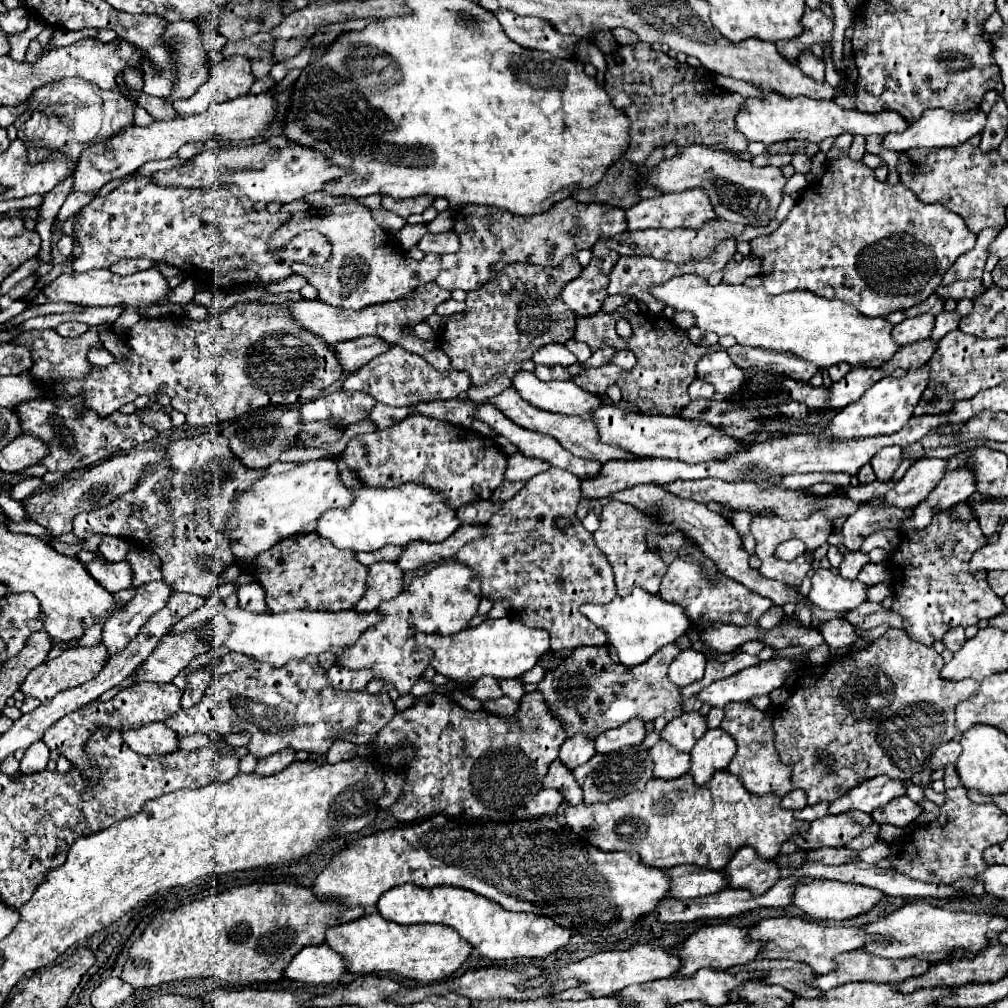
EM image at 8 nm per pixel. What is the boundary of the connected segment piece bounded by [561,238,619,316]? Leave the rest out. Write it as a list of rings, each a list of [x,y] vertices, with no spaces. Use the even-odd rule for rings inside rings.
[[[605,238],[593,246],[593,258],[589,266],[583,268],[583,272],[561,292],[563,302],[577,316],[591,316],[601,310],[601,304],[607,296],[609,274],[617,260],[619,254],[605,246]]]

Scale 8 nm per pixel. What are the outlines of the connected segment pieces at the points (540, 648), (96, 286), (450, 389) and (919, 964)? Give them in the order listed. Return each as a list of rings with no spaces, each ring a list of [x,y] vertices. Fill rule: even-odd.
[[[499,618],[499,620],[485,620],[475,628],[465,628],[453,636],[441,634],[417,634],[417,644],[427,646],[433,650],[431,666],[451,678],[451,680],[467,680],[467,678],[481,678],[481,676],[495,676],[495,678],[519,678],[527,670],[531,670],[549,648],[549,632],[529,628],[521,624],[517,618]]]
[[[155,264],[149,270],[135,272],[129,276],[117,276],[117,274],[111,274],[109,270],[89,270],[83,274],[77,274],[77,272],[61,274],[43,292],[47,294],[51,302],[69,302],[69,304],[83,304],[83,306],[119,306],[119,304],[141,306],[143,302],[147,304],[163,302],[163,296],[169,292],[169,286],[167,286],[167,280],[161,276],[159,266]]]
[[[397,346],[373,358],[369,364],[365,364],[363,368],[359,368],[357,372],[349,374],[343,380],[343,390],[369,392],[373,398],[389,406],[413,406],[419,402],[451,400],[451,398],[457,398],[461,392],[467,392],[469,388],[471,388],[469,372],[457,372],[453,368],[447,368],[445,372],[441,372],[433,368],[423,356],[405,352],[403,348],[397,348]]]
[[[863,950],[845,952],[845,956],[837,958],[837,968],[825,976],[815,976],[811,980],[813,988],[831,990],[847,982],[877,982],[877,984],[899,984],[905,978],[919,976],[927,972],[929,962],[919,958],[903,958],[903,960],[887,960]]]

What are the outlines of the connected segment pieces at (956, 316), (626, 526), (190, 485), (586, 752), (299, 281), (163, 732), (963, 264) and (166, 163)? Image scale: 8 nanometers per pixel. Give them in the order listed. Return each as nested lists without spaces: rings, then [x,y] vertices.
[[[941,312],[937,316],[937,322],[935,322],[935,328],[933,328],[931,338],[933,340],[941,340],[947,332],[951,332],[951,330],[957,328],[959,320],[961,320],[961,314],[959,312]]]
[[[611,500],[607,506],[603,506],[601,526],[593,536],[595,536],[597,548],[607,556],[609,564],[615,570],[615,584],[617,584],[619,596],[631,594],[633,588],[643,588],[645,592],[651,592],[651,594],[659,592],[659,586],[655,586],[655,584],[661,584],[661,578],[667,572],[667,564],[661,560],[661,556],[657,552],[649,552],[645,546],[643,536],[651,526],[653,526],[653,522],[637,508],[629,508],[629,504]]]
[[[219,432],[177,440],[167,448],[169,456],[165,456],[165,464],[149,468],[165,470],[165,480],[145,474],[133,492],[125,492],[125,496],[119,496],[113,504],[93,512],[81,512],[73,522],[73,532],[81,540],[103,532],[137,542],[161,558],[163,580],[175,592],[189,592],[205,598],[211,588],[217,586],[219,578],[211,572],[203,572],[195,564],[195,558],[201,554],[213,554],[227,564],[235,562],[229,548],[229,536],[225,536],[233,512],[233,500],[237,500],[245,488],[251,488],[253,482],[263,476],[263,470],[245,468],[233,456],[229,440]]]
[[[579,732],[577,736],[571,736],[565,740],[565,744],[561,746],[559,758],[563,760],[563,764],[567,768],[577,768],[581,764],[585,764],[593,754],[595,754],[595,746],[593,746],[595,738],[585,738],[583,732]]]
[[[293,274],[293,278],[287,278],[287,280],[279,282],[279,284],[271,284],[271,286],[267,286],[267,290],[271,290],[271,292],[299,292],[305,284],[307,282],[303,280],[303,276]]]
[[[163,722],[145,724],[143,728],[121,730],[121,738],[137,754],[167,754],[177,750],[177,734]]]
[[[985,228],[985,232],[979,232],[977,244],[973,250],[965,252],[965,256],[959,256],[953,268],[945,274],[945,278],[961,280],[961,278],[981,278],[985,268],[985,258],[989,256],[989,244],[997,238],[1001,228]]]
[[[173,156],[166,160],[150,161],[145,163],[137,172],[139,176],[151,177],[155,172],[165,169],[171,169],[179,166],[186,161],[180,157]]]

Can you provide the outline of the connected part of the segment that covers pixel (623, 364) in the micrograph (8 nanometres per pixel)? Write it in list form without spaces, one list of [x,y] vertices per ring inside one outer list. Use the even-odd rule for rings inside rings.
[[[618,350],[616,351],[615,355],[613,356],[611,363],[618,365],[619,367],[623,368],[624,370],[631,369],[636,362],[635,356],[630,356],[629,353],[632,353],[629,350]],[[633,360],[633,361],[632,361]],[[630,362],[630,364],[629,364]],[[634,362],[634,364],[632,363]]]

